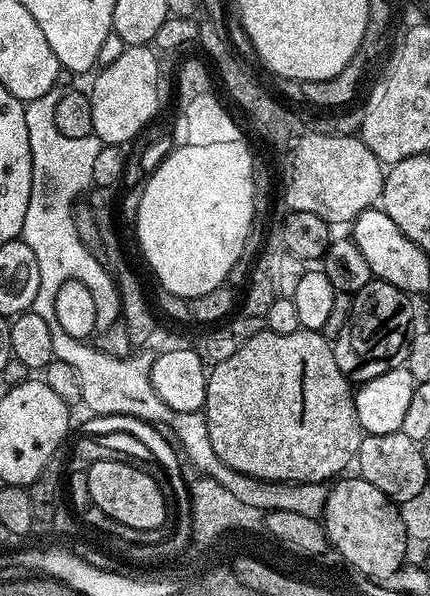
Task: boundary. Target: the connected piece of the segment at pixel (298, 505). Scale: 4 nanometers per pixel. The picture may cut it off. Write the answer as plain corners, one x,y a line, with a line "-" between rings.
54,90
43,94
43,98
35,98
25,104
33,177
31,202
27,202
27,218
23,218
20,235
20,239
31,246
35,262
39,262
39,290
35,293
31,311
39,314
39,318
43,318
51,330
53,359
67,362
67,366
72,366
75,374
79,374
81,404
89,407
90,413
98,416
129,415
151,425
169,427
174,432
174,441
179,445
184,459
189,459
198,468
198,473
212,479
218,489
229,491
246,510
262,508
261,512
265,514
287,510
320,517
329,497
329,488
325,484
283,484
280,480
260,480
236,472
224,464
211,447
211,434
207,434
204,411
176,412
167,406
167,402
163,402
163,398
159,398
159,394
155,394
155,386
151,386
152,351
137,350
125,357
112,357
111,354
101,352
96,343
71,338
71,334
59,326
59,318
55,315
55,294
59,294
59,286
68,280
78,280
89,288
96,289
107,271
106,265
97,260
96,254
80,241
73,217
73,208
93,184
95,158
103,145
98,136
67,138
59,132
55,124
55,108
61,95
60,91

